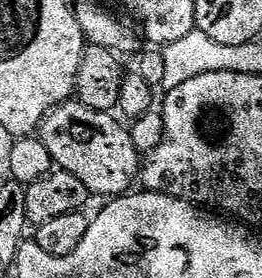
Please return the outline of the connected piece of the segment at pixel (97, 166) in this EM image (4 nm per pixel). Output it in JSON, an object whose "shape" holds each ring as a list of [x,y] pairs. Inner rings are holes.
{"shape":[[[71,98],[57,105],[43,122],[43,141],[51,156],[65,160],[64,167],[80,177],[94,197],[126,195],[142,175],[143,152],[133,140],[132,131],[125,129],[111,113],[84,99]]]}

